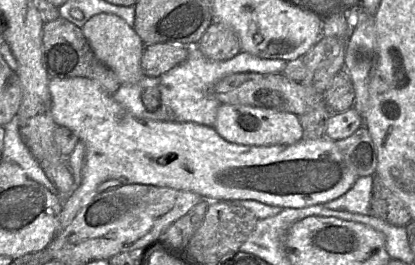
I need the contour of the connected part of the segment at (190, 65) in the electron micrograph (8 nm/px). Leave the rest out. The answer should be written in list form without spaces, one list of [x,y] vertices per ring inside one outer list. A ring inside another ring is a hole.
[[[198,45],[188,47],[187,59],[159,77],[144,76],[136,84],[121,84],[113,95],[115,101],[135,118],[177,123],[197,123],[213,127],[221,103],[213,95],[213,86],[221,79],[237,73],[283,73],[286,61],[263,59],[240,51],[227,61],[207,59]]]

